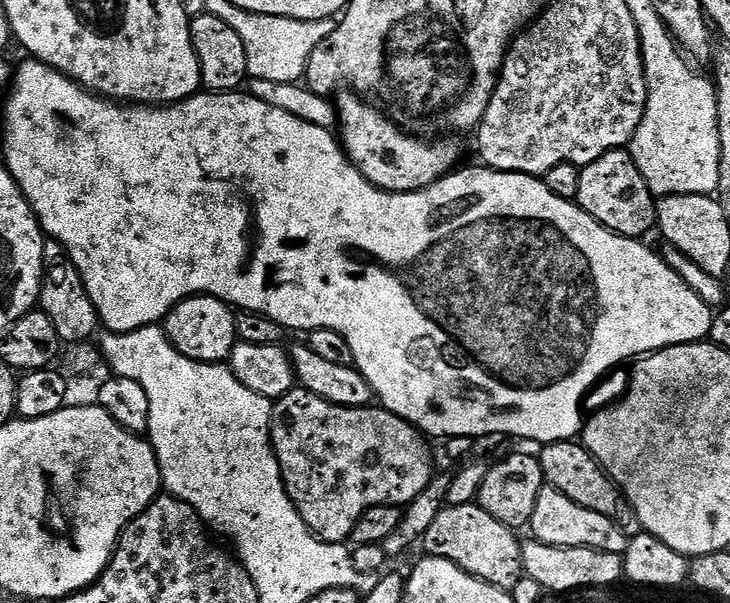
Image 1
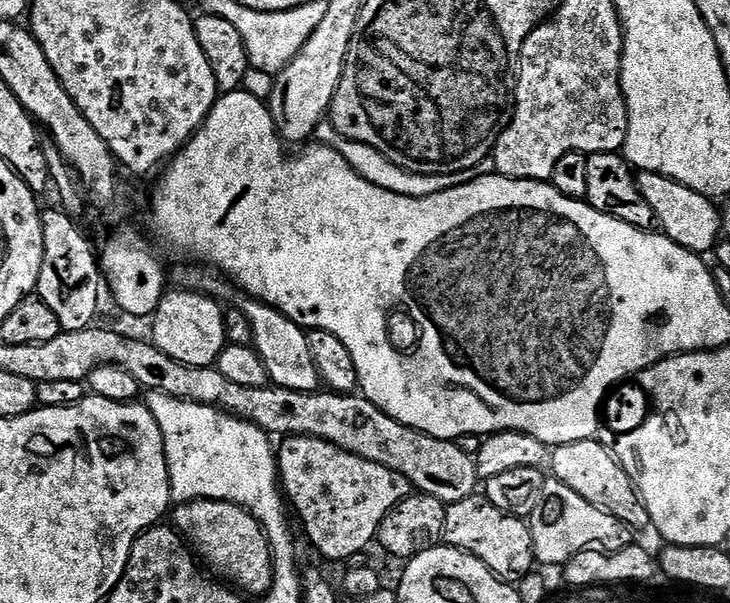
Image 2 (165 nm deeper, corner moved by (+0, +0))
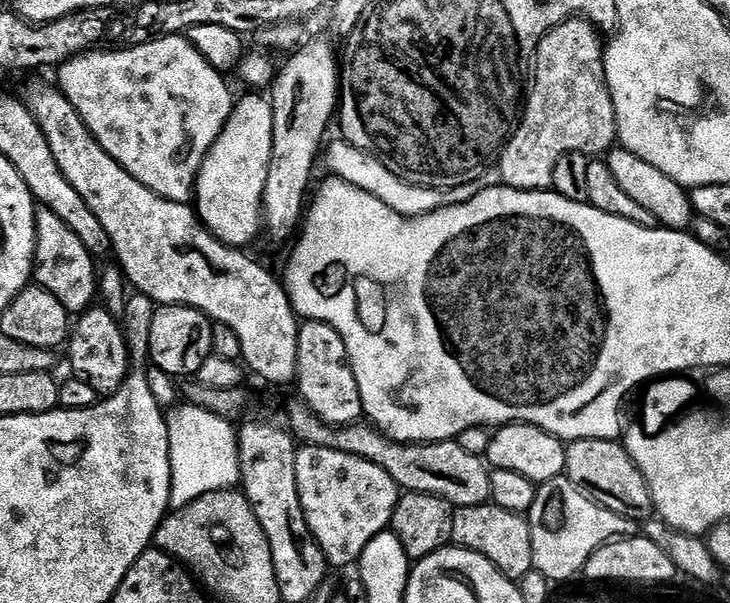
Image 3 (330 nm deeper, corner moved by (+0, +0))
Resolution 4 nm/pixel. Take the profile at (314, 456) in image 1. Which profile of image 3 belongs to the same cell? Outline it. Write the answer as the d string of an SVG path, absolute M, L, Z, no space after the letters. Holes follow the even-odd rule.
M313 444L301 447L296 454L298 498L312 537L324 551L329 565L355 565L366 546L392 523L392 515L402 490L382 470L366 458Z

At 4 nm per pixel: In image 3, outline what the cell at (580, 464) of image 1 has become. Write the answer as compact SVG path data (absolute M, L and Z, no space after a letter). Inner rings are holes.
M574 440L565 447L564 453L564 475L582 494L627 520L643 522L653 515L650 486L623 443L614 440Z

